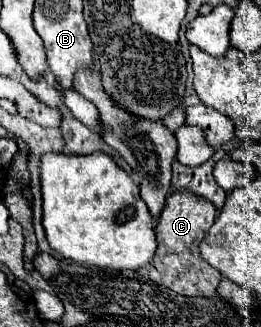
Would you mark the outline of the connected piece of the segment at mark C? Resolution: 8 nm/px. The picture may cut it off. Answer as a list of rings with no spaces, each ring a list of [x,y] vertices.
[[[175,192],[167,198],[157,224],[159,250],[155,254],[155,268],[161,274],[161,282],[183,296],[215,296],[219,290],[221,274],[201,256],[199,244],[205,240],[209,226],[215,222],[215,206],[191,192]]]

